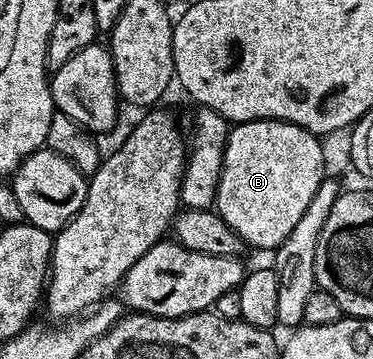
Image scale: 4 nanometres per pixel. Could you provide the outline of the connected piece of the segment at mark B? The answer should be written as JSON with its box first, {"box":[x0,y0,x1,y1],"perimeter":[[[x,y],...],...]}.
{"box":[216,122,326,252],"perimeter":[[[240,122],[231,129],[224,148],[224,164],[220,172],[216,212],[240,236],[247,247],[273,252],[286,239],[288,232],[296,228],[300,216],[308,209],[316,188],[320,188],[324,177],[322,169],[326,158],[322,155],[319,135],[308,132],[291,122]]]}

